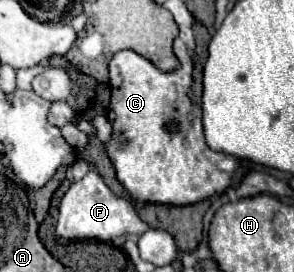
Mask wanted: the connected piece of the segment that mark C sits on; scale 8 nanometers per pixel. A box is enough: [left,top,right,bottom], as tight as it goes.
[105,39,231,205]

